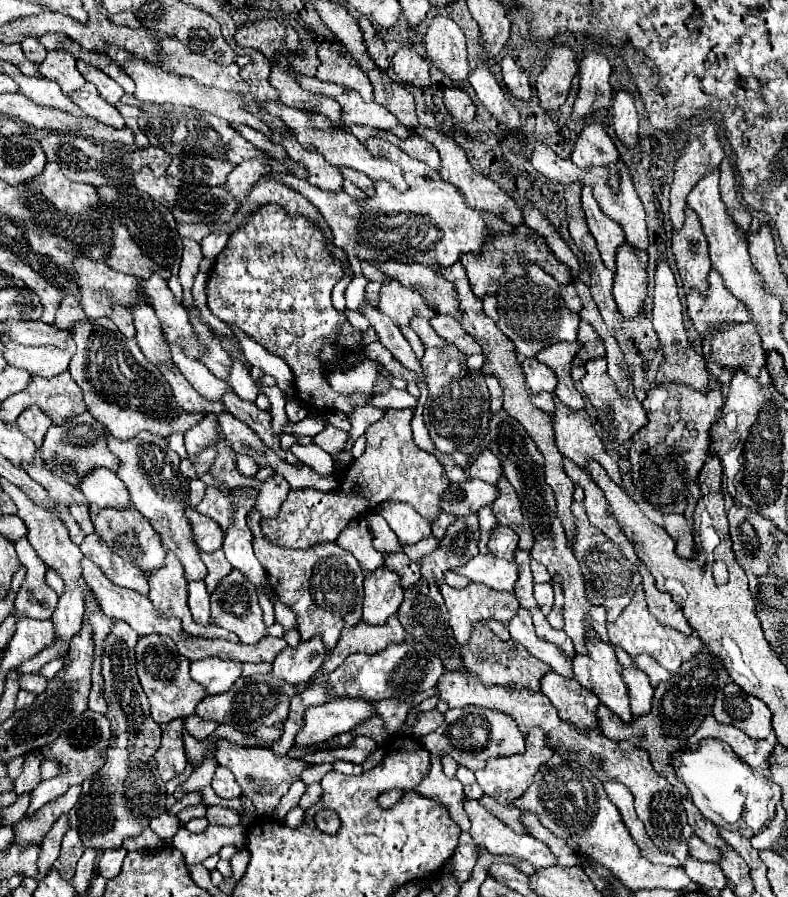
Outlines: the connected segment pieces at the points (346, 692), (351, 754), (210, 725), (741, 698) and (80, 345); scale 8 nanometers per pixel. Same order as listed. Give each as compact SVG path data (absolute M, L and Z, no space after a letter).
M414 640L402 642L402 644L390 644L386 650L376 652L376 654L366 654L366 652L352 654L334 672L316 674L312 678L312 686L292 698L290 714L288 714L288 720L284 722L284 732L280 740L270 746L270 750L276 756L282 756L292 748L296 732L298 728L302 728L302 712L314 704L326 704L326 700L334 700L334 698L362 698L368 702L386 700L386 698L410 700L414 694L434 688L442 672L444 672L442 660L436 654L428 652L422 642L414 642Z
M356 736L346 748L326 748L320 752L308 752L302 756L304 762L308 764L322 764L322 762L336 762L336 760L346 760L354 764L362 764L364 758L376 748L376 742L366 738L366 736Z
M192 714L192 716L188 716L188 718L186 718L186 728L188 728L188 732L190 732L194 738L204 740L204 738L208 738L208 736L218 728L218 724L216 724L216 722L202 720L200 716Z
M736 684L724 686L714 702L712 716L720 724L732 724L752 740L764 740L772 734L770 710L762 700L742 692Z
M98 318L76 324L72 338L76 342L76 354L72 356L68 370L84 392L88 412L104 424L112 436L126 440L142 430L172 436L174 432L186 432L200 420L198 414L186 412L180 414L180 422L172 422L178 410L176 400L172 396L154 396L154 380L150 380L148 360L136 340L122 336L112 320Z

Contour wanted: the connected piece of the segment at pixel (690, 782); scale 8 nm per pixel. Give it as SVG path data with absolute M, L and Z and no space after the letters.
M702 740L698 748L688 748L674 754L672 764L676 768L678 780L686 784L694 806L716 826L736 830L744 838L752 838L770 822L768 802L772 798L772 788L768 778L764 772L758 772L740 760L726 742Z

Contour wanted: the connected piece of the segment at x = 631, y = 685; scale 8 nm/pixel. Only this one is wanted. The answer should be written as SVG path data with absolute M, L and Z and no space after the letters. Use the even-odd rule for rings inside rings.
M620 666L620 672L622 672L622 678L624 678L626 686L628 686L632 714L636 718L644 716L652 708L652 694L654 694L654 690L652 690L652 686L648 682L648 676L636 666L630 666L630 668Z

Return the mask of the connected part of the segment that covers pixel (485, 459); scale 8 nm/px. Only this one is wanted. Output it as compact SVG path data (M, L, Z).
M482 450L480 456L468 466L470 478L478 478L478 480L484 480L488 484L496 484L500 474L502 474L500 462L496 460L496 456L490 450Z

